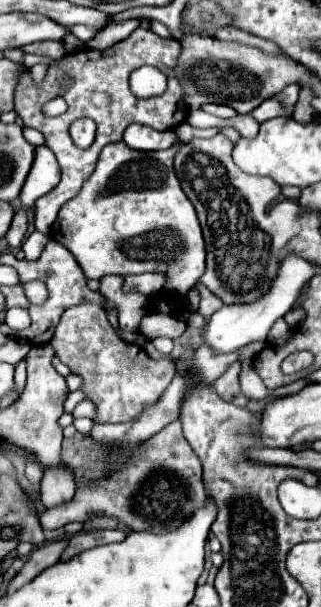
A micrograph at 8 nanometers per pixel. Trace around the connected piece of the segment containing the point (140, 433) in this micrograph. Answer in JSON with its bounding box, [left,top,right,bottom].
[91,375,189,445]

